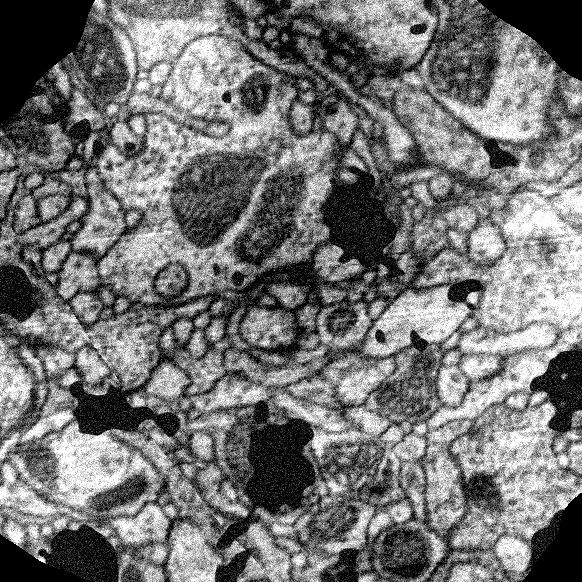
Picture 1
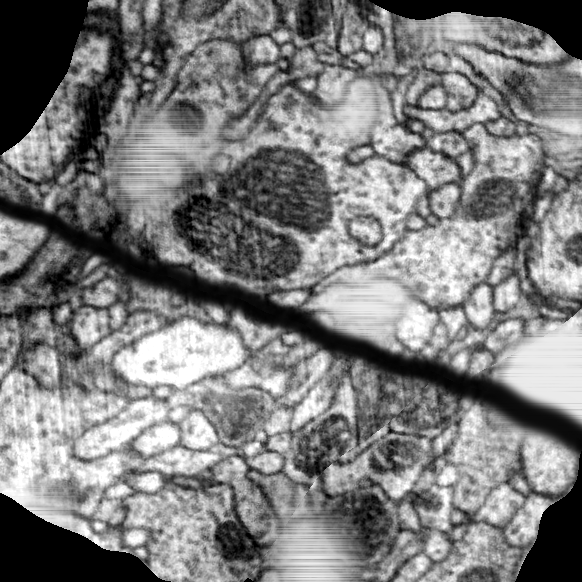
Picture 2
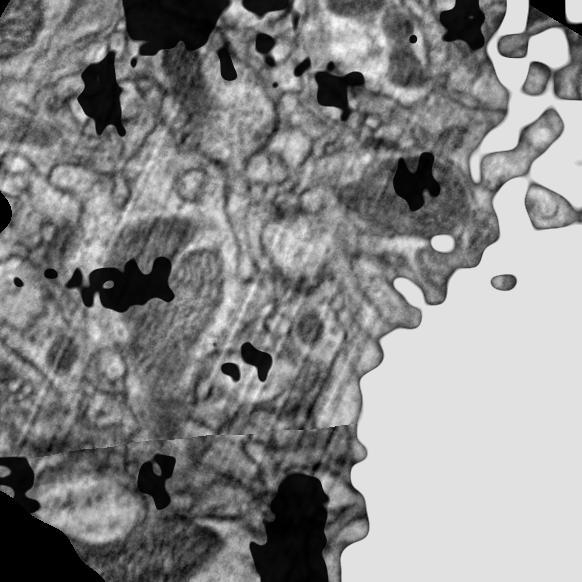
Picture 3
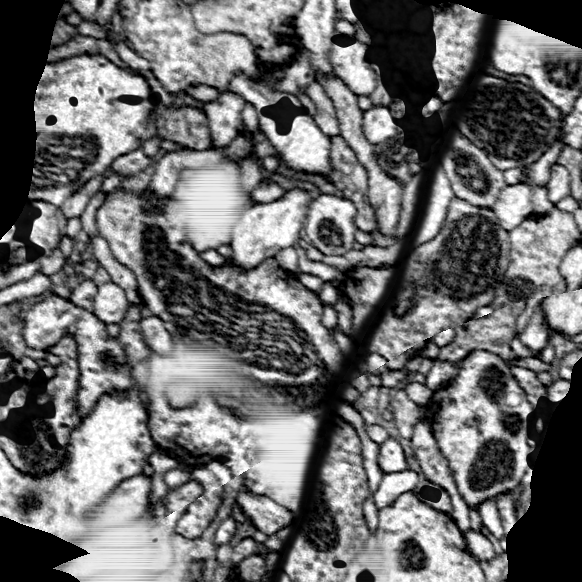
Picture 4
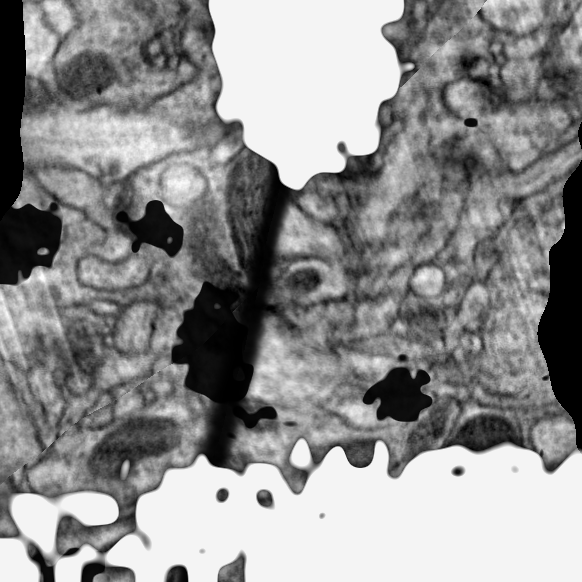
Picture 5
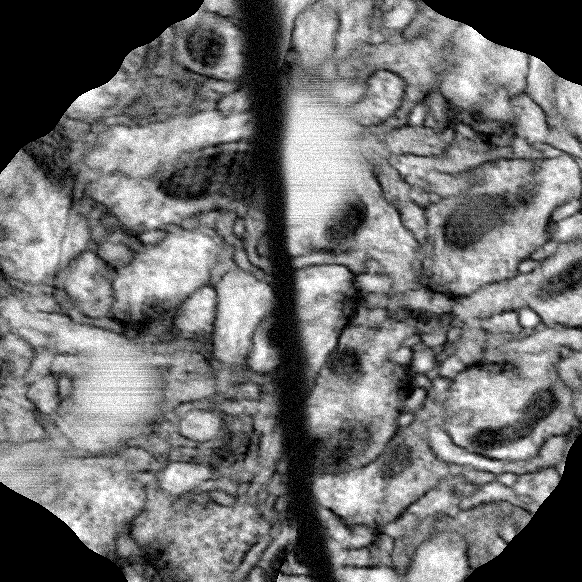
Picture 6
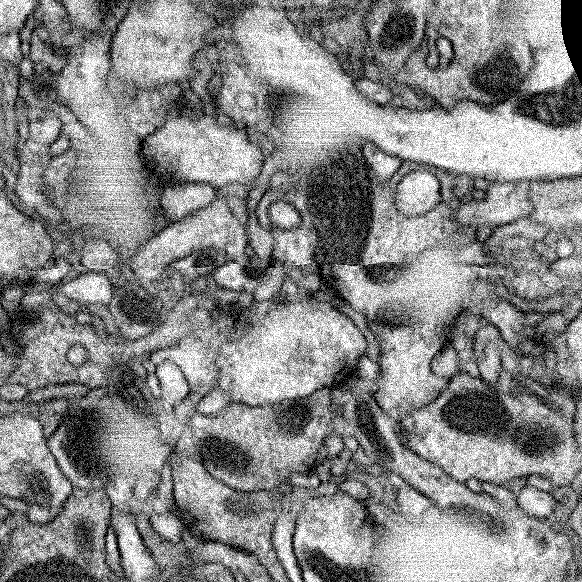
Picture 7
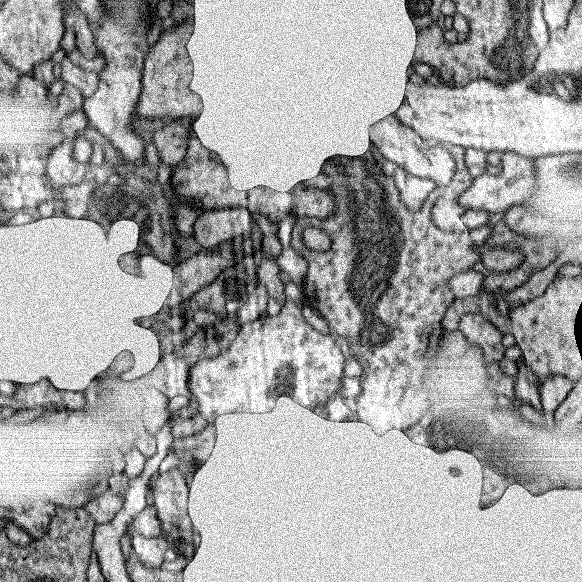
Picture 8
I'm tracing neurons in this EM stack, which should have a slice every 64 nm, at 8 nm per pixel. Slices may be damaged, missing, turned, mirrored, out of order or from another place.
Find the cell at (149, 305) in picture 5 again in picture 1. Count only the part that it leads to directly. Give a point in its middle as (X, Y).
(79, 273)

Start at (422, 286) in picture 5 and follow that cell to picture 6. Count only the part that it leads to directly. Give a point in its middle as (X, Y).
(200, 425)

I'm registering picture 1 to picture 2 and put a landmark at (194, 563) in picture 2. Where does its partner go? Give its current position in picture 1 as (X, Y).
(521, 489)

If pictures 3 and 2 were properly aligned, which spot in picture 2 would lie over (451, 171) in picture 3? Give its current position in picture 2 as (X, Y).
(457, 410)

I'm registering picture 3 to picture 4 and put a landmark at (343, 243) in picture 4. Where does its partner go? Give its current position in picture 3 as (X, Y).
(314, 316)

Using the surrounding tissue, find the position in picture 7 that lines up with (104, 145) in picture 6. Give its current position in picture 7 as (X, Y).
(272, 30)

